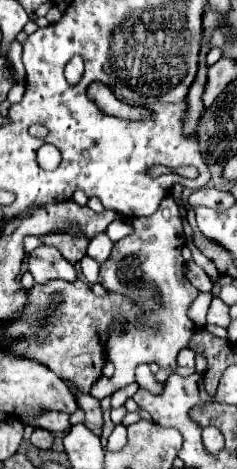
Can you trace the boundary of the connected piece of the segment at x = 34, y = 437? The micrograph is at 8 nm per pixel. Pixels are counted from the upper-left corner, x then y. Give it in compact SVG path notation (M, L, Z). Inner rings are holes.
M35 428L35 432L31 434L31 444L37 448L51 448L51 434L43 428Z

